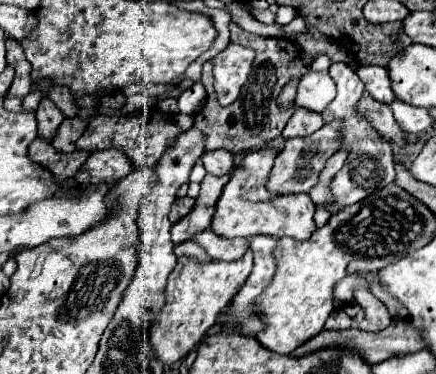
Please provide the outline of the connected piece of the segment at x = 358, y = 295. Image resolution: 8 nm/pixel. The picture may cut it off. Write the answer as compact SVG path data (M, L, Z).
M363 288L354 292L355 302L360 304L365 315L368 315L365 316L358 328L362 331L378 332L388 327L394 318L389 314L386 306L371 294L369 290Z

